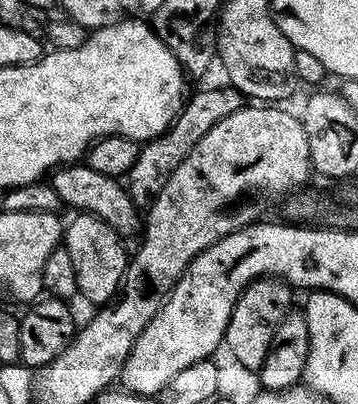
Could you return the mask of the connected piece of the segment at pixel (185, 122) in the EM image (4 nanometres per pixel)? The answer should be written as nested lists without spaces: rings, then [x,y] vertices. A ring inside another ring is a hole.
[[[229,86],[206,88],[193,96],[194,93],[183,103],[178,117],[164,134],[160,134],[154,140],[145,141],[139,147],[136,166],[132,166],[132,170],[128,173],[128,191],[135,204],[149,205],[166,185],[166,177],[174,173],[176,166],[180,166],[184,158],[188,158],[192,146],[196,146],[196,142],[200,142],[200,138],[204,138],[204,134],[208,134],[208,130],[212,130],[216,122],[228,118],[228,114],[236,114],[236,110],[244,107],[242,93]]]

